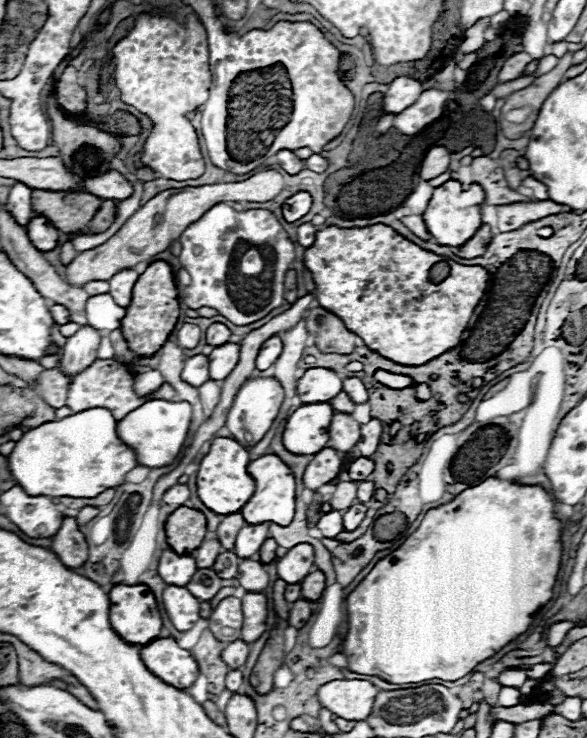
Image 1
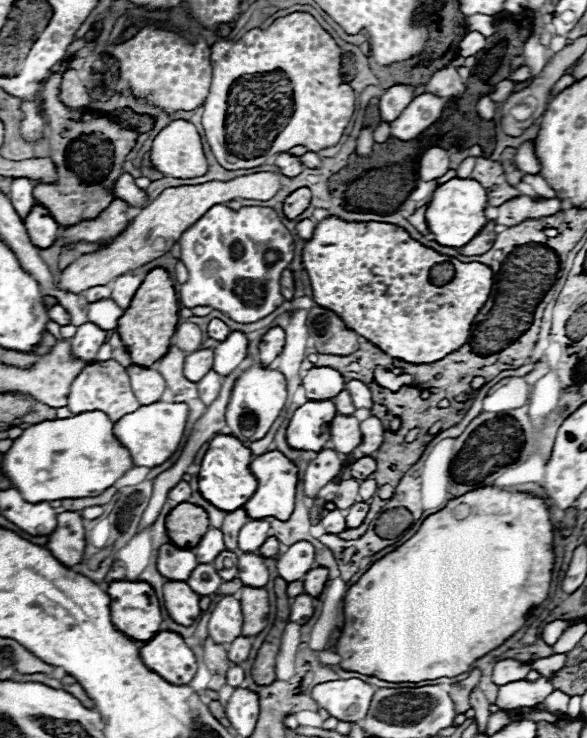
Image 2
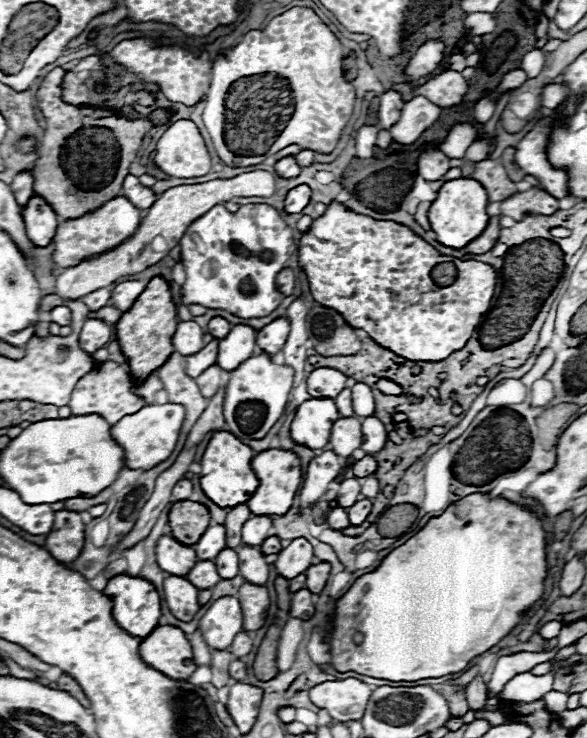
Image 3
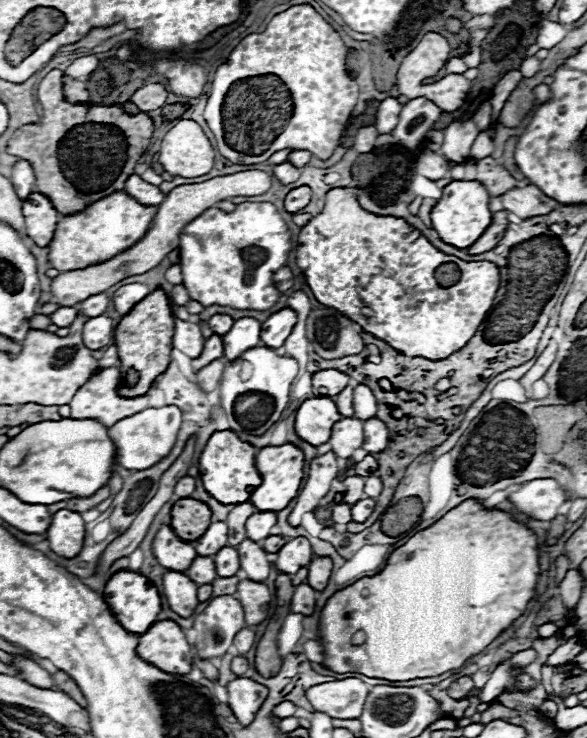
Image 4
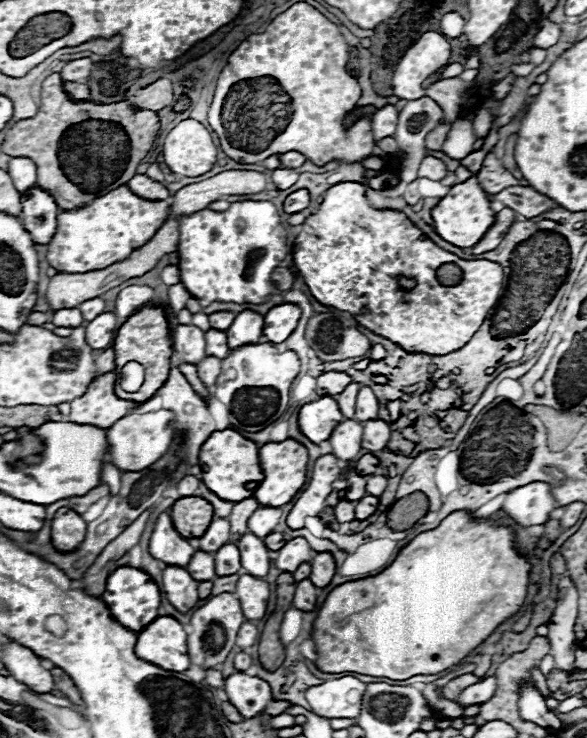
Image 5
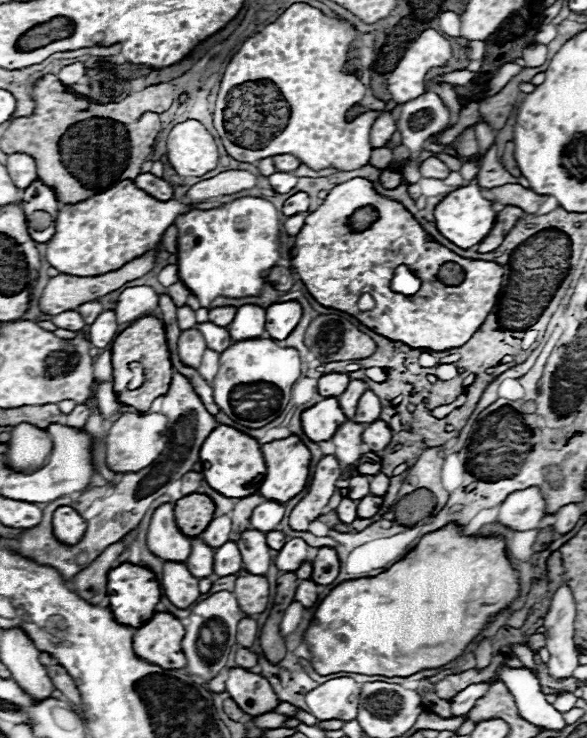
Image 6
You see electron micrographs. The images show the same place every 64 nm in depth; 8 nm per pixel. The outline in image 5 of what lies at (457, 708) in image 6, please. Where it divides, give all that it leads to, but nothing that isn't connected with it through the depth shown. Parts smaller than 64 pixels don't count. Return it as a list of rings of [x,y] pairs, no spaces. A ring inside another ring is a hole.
[[[490,676],[490,678],[486,678],[484,682],[476,682],[476,684],[468,686],[468,688],[456,698],[456,702],[466,704],[466,706],[482,704],[482,702],[488,702],[494,694],[496,694],[496,676]]]

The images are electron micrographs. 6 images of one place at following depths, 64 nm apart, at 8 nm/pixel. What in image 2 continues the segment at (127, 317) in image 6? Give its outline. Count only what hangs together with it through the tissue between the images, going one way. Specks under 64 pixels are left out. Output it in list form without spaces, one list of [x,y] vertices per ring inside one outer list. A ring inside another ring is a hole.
[[[126,272],[122,276],[118,276],[114,282],[112,282],[112,300],[120,306],[120,308],[128,308],[138,286],[142,282],[142,276],[136,276],[134,272]]]

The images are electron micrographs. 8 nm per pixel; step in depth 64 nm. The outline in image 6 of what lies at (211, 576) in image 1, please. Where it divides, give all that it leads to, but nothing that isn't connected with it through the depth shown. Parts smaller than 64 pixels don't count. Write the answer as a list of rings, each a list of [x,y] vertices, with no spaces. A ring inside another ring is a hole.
[[[198,540],[192,546],[192,554],[186,560],[186,568],[190,568],[192,576],[198,578],[206,578],[214,574],[214,550],[210,546],[206,546],[202,540]]]

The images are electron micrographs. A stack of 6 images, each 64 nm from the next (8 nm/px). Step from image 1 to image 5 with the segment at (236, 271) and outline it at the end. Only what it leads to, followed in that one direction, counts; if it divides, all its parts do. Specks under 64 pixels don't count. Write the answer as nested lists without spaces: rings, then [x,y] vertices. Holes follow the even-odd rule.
[[[244,200],[224,212],[206,208],[180,220],[180,280],[202,308],[212,302],[264,304],[276,292],[270,274],[288,252],[288,234],[272,202]]]

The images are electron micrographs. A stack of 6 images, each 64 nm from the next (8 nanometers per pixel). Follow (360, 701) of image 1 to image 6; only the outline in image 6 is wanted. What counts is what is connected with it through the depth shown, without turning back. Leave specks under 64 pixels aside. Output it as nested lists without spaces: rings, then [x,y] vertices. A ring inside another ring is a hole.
[[[332,678],[306,692],[310,714],[318,720],[354,720],[358,714],[360,684],[352,678]]]

